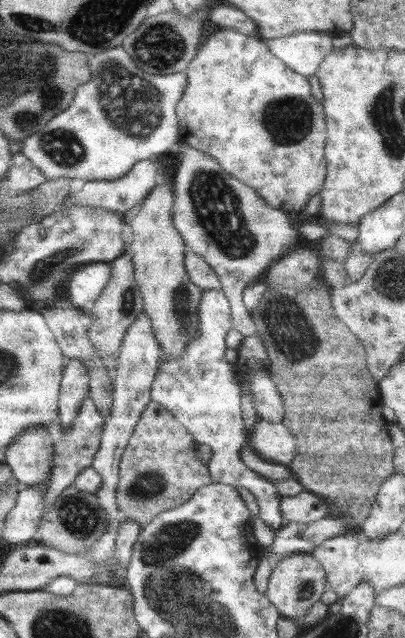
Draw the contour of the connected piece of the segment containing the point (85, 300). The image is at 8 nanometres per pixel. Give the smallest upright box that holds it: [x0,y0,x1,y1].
[64,263,110,308]

